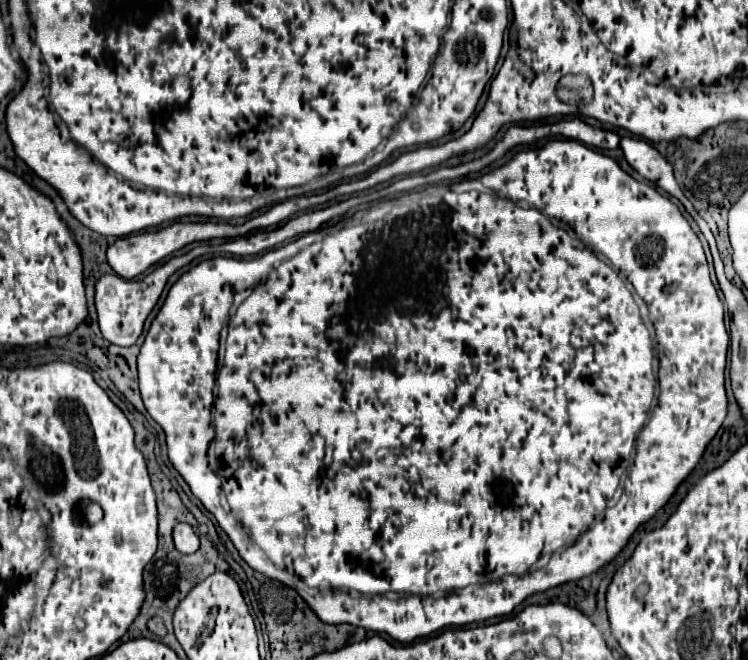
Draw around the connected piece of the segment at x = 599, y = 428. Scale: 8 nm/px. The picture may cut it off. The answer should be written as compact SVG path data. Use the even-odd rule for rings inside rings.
M550 141L542 149L520 151L506 165L502 165L502 167L486 173L486 175L481 175L477 178L464 178L452 183L428 185L424 191L414 191L414 193L405 194L405 196L398 199L378 202L369 209L356 212L350 218L339 220L333 226L327 228L327 224L324 224L318 230L303 235L296 241L278 247L274 251L264 253L262 257L252 257L252 259L214 257L214 259L203 260L196 267L192 267L188 273L184 273L170 287L168 297L166 297L162 309L158 311L156 319L152 321L150 331L148 331L146 339L144 339L144 345L142 345L140 355L138 355L138 387L140 387L140 395L142 395L142 401L144 407L146 407L146 411L148 411L148 415L166 433L166 445L168 445L168 459L170 459L170 463L184 477L184 481L190 485L192 493L202 501L202 505L216 517L218 525L232 539L232 543L238 549L240 557L254 571L266 575L270 579L278 579L278 581L282 581L288 587L294 587L302 595L302 599L308 601L308 605L312 607L312 611L316 611L316 615L320 615L320 619L324 619L324 623L350 623L350 625L364 627L364 629L370 629L370 631L388 633L392 639L402 641L402 643L410 643L410 641L414 641L418 637L426 637L426 635L430 635L430 633L434 633L434 631L438 631L442 627L448 627L448 625L468 625L468 623L474 623L474 621L486 621L486 619L492 619L492 617L508 615L508 613L514 611L516 605L520 605L528 595L532 595L536 591L546 591L546 589L556 587L560 583L566 583L566 581L572 581L572 579L582 579L582 577L598 571L604 563L608 563L610 559L614 559L618 555L618 551L626 545L626 539L632 537L632 533L638 529L640 523L646 523L660 507L664 507L668 503L668 499L672 497L672 493L676 491L676 487L696 467L696 463L701 459L707 445L710 443L710 439L720 429L720 425L722 425L722 421L726 417L726 407L728 407L728 399L726 399L726 391L724 391L724 369L726 369L726 351L728 351L728 333L726 333L726 327L724 327L724 307L722 307L722 301L720 301L720 297L716 293L716 287L710 281L708 263L706 263L706 255L704 255L702 243L696 237L696 233L690 229L688 221L682 217L680 209L674 203L670 203L664 195L660 195L650 185L644 185L644 183L636 181L634 177L630 177L628 173L624 173L614 159L610 159L610 157L598 153L598 151L592 151L592 149L588 149L588 147L584 147L582 143L576 143L576 141ZM248 287L252 287L250 288L252 295L238 307L236 315L230 317L230 305L232 305L234 295L240 293L240 291L244 291L244 289L248 289ZM647 305L650 307L650 321L652 321L654 331L656 331L656 351L658 351L658 361L660 361L660 369L658 369L660 395L658 395L658 405L652 411L650 419L648 419L648 411L652 407L652 401L655 396L657 377L655 377L656 372L653 366L653 361L656 358L654 345L651 340L653 336L648 328L648 324L644 321L646 311L641 307ZM226 323L228 323L226 355L224 355L224 365L218 371L218 395L216 395L216 403L214 403L216 365L218 365L218 341L220 341L220 331L222 331L222 327ZM212 439L216 443L216 461L218 461L216 473L218 475L212 471L212 467L208 463L208 445L210 445ZM632 443L634 443L636 455L634 455L634 461L630 465ZM626 469L628 469L628 475L626 475L626 481L624 481L624 489L622 489L622 497L618 501L618 507L616 505L614 507L606 507L608 499L614 495L614 491L618 487L618 481L626 473ZM220 481L222 481L222 491L224 491L224 495L228 499L228 505L230 505L232 513L224 511L224 507L222 507ZM542 557L548 557L548 561L542 567L538 567L536 563ZM286 571L290 575L296 575L298 579L304 579L304 583L308 587L314 587L314 589L308 589L302 583L290 581ZM388 591L408 593L408 595L400 597L400 599L388 599L384 595Z

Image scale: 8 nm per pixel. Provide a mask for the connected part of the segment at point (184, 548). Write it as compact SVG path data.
M178 523L172 531L172 537L174 537L176 549L184 555L190 555L198 549L198 535L194 533L194 529L188 523Z

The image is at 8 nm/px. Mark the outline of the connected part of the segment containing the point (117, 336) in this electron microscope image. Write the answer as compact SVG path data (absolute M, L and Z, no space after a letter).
M196 247L186 255L172 257L168 263L164 263L162 267L158 267L156 271L152 271L150 275L146 275L140 281L124 281L118 275L104 275L96 283L96 311L98 311L98 325L100 325L104 339L108 339L110 343L120 345L120 347L134 345L142 333L146 317L150 315L150 311L154 309L154 305L158 303L158 299L162 295L162 291L168 283L168 277L174 271L178 271L178 267L184 267L186 263L194 261L200 255L204 255L204 247Z

